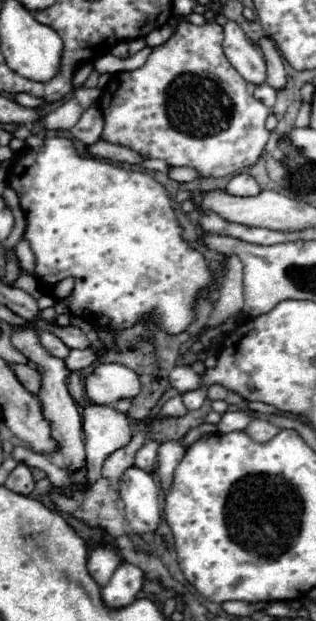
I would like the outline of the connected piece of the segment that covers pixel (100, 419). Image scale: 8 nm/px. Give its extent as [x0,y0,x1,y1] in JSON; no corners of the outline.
[82,405,132,485]

